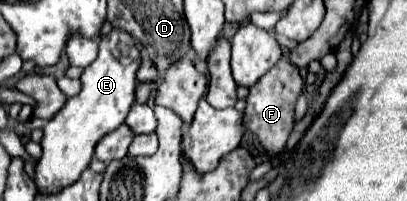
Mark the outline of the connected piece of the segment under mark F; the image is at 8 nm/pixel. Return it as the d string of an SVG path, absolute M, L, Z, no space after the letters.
M280 60L250 88L250 94L246 98L246 110L244 110L246 114L244 128L258 136L260 144L266 148L270 156L278 156L284 150L288 134L294 126L294 104L296 98L302 94L302 90L304 90L304 80L298 68L288 60Z

